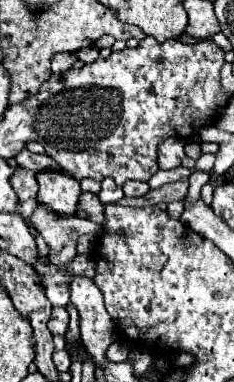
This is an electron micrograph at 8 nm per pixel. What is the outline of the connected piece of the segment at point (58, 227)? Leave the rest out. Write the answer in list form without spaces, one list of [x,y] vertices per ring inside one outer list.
[[[36,205],[34,213],[30,217],[30,223],[44,237],[44,241],[50,249],[52,265],[64,273],[68,273],[66,267],[76,257],[78,237],[84,233],[90,233],[90,235],[100,233],[100,225],[96,225],[88,219],[60,215],[56,211],[52,211],[48,205]]]

